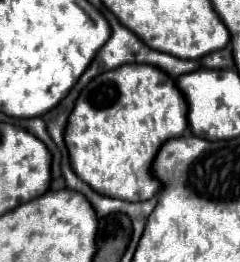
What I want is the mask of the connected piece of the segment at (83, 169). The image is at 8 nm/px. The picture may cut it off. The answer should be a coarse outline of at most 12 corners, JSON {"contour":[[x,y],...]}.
{"contour":[[152,65],[94,77],[68,117],[70,167],[100,195],[152,199],[150,163],[188,127]]}

